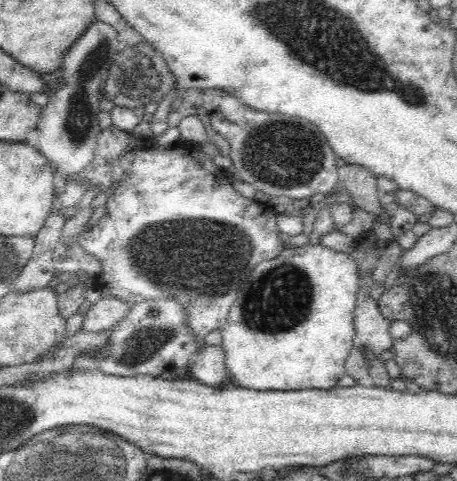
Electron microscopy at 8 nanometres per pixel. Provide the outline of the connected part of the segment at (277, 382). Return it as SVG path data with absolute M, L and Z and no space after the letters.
M307 243L302 246L294 247L286 245L280 256L260 262L250 276L242 283L238 293L238 299L234 302L228 320L221 330L223 337L223 352L225 364L229 376L234 377L239 387L259 391L284 391L302 389L330 389L337 386L339 379L345 376L345 363L356 341L356 327L354 327L354 312L356 312L356 298L359 287L358 265L349 254L336 252L321 243L310 245Z

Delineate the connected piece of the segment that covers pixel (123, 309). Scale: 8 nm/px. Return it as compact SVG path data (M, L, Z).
M108 294L106 298L92 304L90 310L84 314L80 332L100 334L100 332L112 330L129 314L131 306L132 304L121 302Z

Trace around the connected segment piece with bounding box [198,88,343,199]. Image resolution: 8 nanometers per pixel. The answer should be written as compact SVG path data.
M204 88L200 89L199 93L203 98L198 104L210 115L212 128L229 142L229 156L236 170L234 176L240 181L248 182L271 198L288 196L295 199L314 196L314 194L327 194L338 189L343 190L339 185L343 178L342 171L336 168L334 151L328 145L328 139L316 125L300 117L252 109L242 103L237 96L220 89Z

